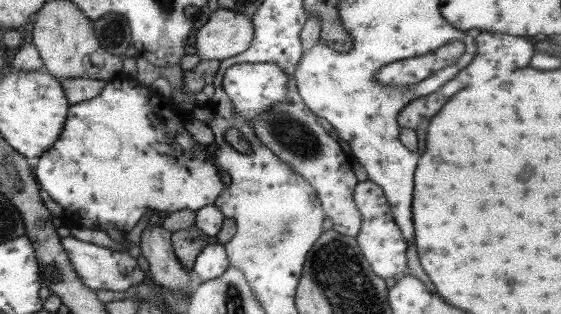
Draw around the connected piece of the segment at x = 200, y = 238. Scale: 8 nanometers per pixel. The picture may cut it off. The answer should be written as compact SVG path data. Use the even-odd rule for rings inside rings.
M196 225L175 231L171 235L171 244L174 253L178 256L180 265L190 271L197 261L198 255L202 249L206 248L213 239L206 232L202 231Z

